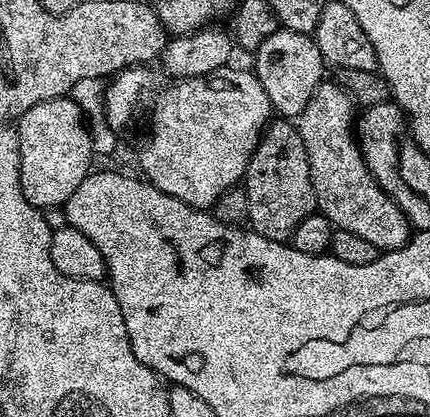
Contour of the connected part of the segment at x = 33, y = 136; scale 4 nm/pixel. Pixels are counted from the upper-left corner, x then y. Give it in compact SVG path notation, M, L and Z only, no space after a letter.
M70 96L45 100L41 104L33 104L33 108L26 110L17 119L17 129L21 140L21 192L25 192L25 200L33 204L38 210L50 211L50 206L66 207L69 196L77 192L81 180L85 180L92 173L91 158L91 134L88 130L88 120L83 110Z

